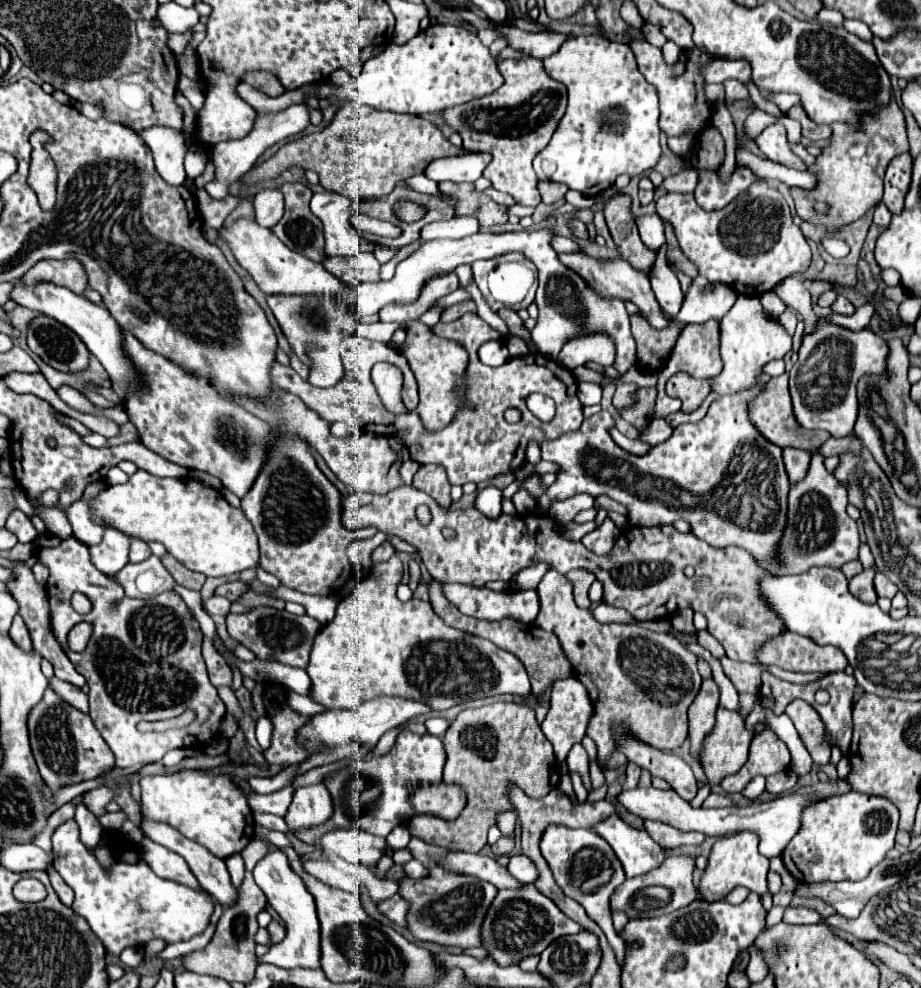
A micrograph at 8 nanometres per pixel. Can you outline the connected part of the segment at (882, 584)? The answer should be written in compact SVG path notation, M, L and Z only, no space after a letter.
M878 572L878 576L874 578L874 586L876 586L876 592L878 592L878 596L886 596L886 598L892 598L896 592L898 592L898 588L882 574L882 572Z

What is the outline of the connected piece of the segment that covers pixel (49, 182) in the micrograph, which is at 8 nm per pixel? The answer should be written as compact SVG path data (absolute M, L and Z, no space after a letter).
M36 146L32 152L30 186L38 194L40 206L44 210L52 210L56 204L56 170L50 154L42 146Z

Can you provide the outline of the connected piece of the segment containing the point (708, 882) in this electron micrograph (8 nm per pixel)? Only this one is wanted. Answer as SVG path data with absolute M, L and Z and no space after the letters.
M738 832L732 838L720 838L712 846L712 852L708 856L708 866L702 872L702 878L700 878L700 884L698 884L698 890L702 890L702 898L698 898L698 900L704 900L704 902L724 900L726 894L730 894L736 886L746 886L746 888L750 888L756 894L768 894L770 890L766 886L766 874L768 874L768 858L758 852L758 836L756 834L752 834L752 832Z

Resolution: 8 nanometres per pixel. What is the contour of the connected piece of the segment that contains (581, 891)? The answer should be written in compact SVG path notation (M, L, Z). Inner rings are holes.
M550 825L546 828L544 838L540 840L540 850L542 850L542 856L546 858L552 874L554 874L556 884L562 888L562 892L568 898L572 898L584 906L588 916L606 934L610 948L614 950L620 966L624 966L626 946L624 946L622 938L614 932L612 917L611 914L608 914L608 900L610 900L614 888L626 880L622 864L616 858L614 850L604 842L604 838L594 834L592 830L582 830L582 828L572 830L572 828L561 825ZM564 848L568 848L568 850L564 850Z

